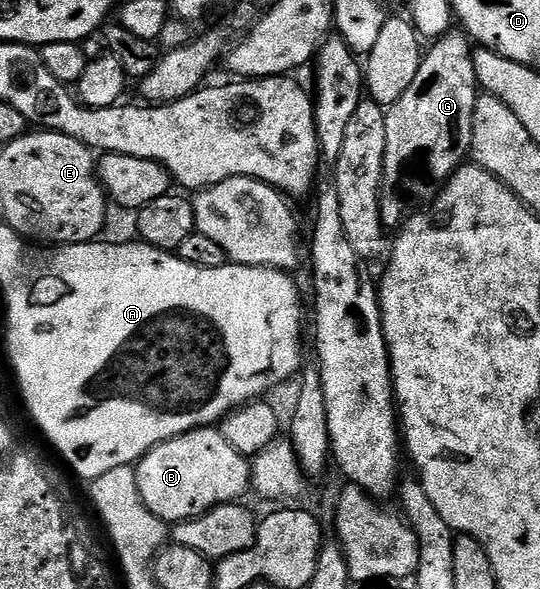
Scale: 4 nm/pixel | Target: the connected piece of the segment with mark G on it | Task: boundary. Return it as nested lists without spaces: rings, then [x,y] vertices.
[[[451,29],[441,38],[433,40],[434,47],[425,52],[422,63],[412,77],[407,91],[389,104],[385,112],[387,121],[387,148],[384,151],[382,188],[379,197],[379,213],[383,224],[394,229],[406,222],[411,213],[431,202],[442,190],[447,179],[463,166],[470,154],[474,110],[478,104],[480,88],[473,72],[472,43],[461,30]]]

